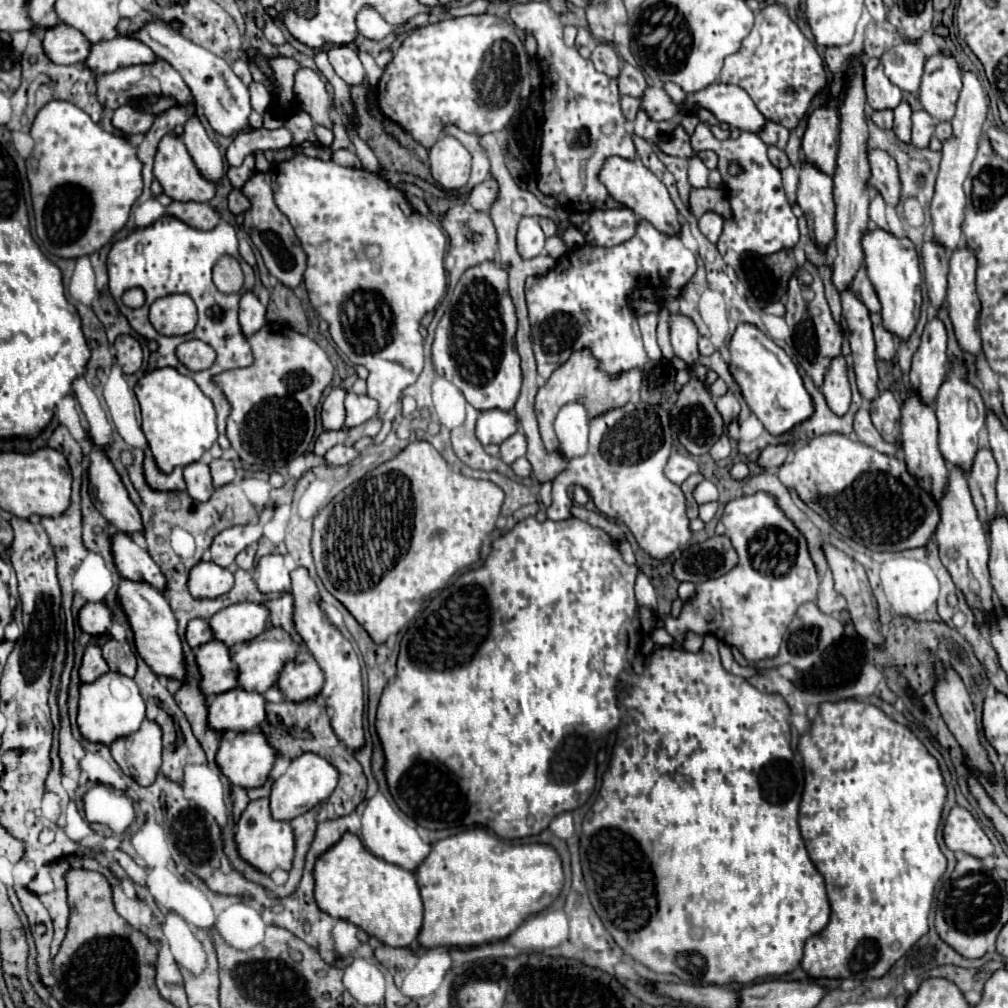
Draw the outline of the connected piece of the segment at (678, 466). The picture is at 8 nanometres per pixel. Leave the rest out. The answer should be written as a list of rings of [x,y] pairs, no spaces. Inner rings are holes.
[[[676,452],[670,456],[664,474],[674,482],[674,484],[682,484],[688,476],[698,472],[698,464],[696,460],[688,454],[688,452]]]

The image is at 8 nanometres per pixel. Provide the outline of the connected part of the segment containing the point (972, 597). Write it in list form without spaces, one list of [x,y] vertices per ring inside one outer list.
[[[950,466],[948,474],[948,486],[940,500],[940,524],[936,530],[938,548],[942,564],[948,568],[950,576],[954,578],[954,584],[964,592],[970,608],[976,610],[992,610],[992,584],[988,574],[988,540],[984,522],[980,522],[976,514],[976,506],[972,502],[968,484],[966,484],[966,472],[960,466]]]

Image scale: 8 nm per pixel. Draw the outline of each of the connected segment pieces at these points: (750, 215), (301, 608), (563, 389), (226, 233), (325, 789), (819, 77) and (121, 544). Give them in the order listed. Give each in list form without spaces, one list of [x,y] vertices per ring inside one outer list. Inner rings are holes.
[[[742,132],[740,138],[732,140],[718,140],[714,138],[700,138],[706,148],[700,150],[712,150],[718,154],[718,170],[722,174],[722,188],[728,194],[732,216],[724,218],[724,230],[718,240],[718,250],[720,254],[726,254],[726,250],[734,250],[738,254],[742,252],[754,252],[760,256],[774,254],[782,248],[792,248],[800,240],[798,232],[798,220],[792,214],[792,208],[786,200],[782,180],[780,180],[780,170],[770,164],[768,160],[768,146],[760,140],[758,134],[754,132]],[[736,162],[742,166],[742,172],[732,176],[728,172],[728,166]]]
[[[296,568],[292,572],[292,596],[294,596],[294,622],[296,630],[300,632],[302,640],[306,642],[312,656],[318,660],[320,668],[324,670],[326,682],[320,696],[326,702],[326,708],[332,710],[330,724],[338,740],[350,750],[356,752],[364,746],[364,700],[362,700],[362,680],[360,680],[360,662],[352,648],[352,644],[328,622],[326,614],[318,606],[318,588],[308,576],[304,568]]]
[[[588,348],[576,350],[568,358],[568,362],[564,362],[558,370],[554,370],[554,374],[548,378],[544,388],[540,388],[536,394],[534,408],[536,408],[536,416],[538,416],[538,424],[540,424],[540,436],[542,436],[546,450],[548,452],[558,450],[558,438],[554,434],[554,418],[564,404],[578,400],[586,406],[588,416],[598,416],[610,408],[626,404],[630,400],[630,396],[640,390],[640,384],[642,384],[642,370],[636,368],[636,370],[626,370],[616,376],[610,376],[608,372],[600,370],[600,362],[596,362],[594,354]]]
[[[166,214],[166,216],[158,218],[154,224],[146,226],[146,228],[136,228],[126,238],[116,240],[112,244],[112,248],[108,252],[108,276],[110,276],[110,292],[112,292],[120,312],[128,318],[130,326],[140,336],[144,336],[148,340],[156,340],[160,344],[158,352],[150,354],[148,368],[156,370],[162,366],[172,366],[178,372],[182,372],[184,376],[190,376],[202,388],[202,392],[214,402],[216,414],[218,414],[218,432],[224,434],[226,420],[228,420],[228,414],[232,408],[228,406],[228,400],[224,398],[224,392],[220,390],[220,386],[214,382],[214,376],[220,372],[226,372],[226,370],[234,370],[234,368],[246,368],[254,362],[252,348],[248,346],[248,338],[244,336],[240,322],[238,322],[238,300],[240,300],[242,292],[246,292],[254,286],[254,270],[248,262],[244,262],[244,258],[238,252],[238,238],[236,238],[234,226],[222,220],[216,228],[204,232],[204,230],[192,228],[192,226],[184,224],[182,220]],[[222,256],[234,256],[240,262],[242,272],[244,272],[244,288],[240,292],[222,294],[214,286],[212,268]],[[132,288],[144,290],[146,302],[142,308],[124,306],[122,296],[126,290],[132,290]],[[170,294],[188,294],[198,308],[198,324],[192,332],[188,332],[184,336],[162,336],[154,330],[154,326],[148,320],[148,310],[150,310],[152,302],[158,298],[170,296]],[[188,340],[202,340],[214,348],[216,362],[208,370],[192,372],[178,360],[176,348]]]
[[[306,752],[298,758],[294,758],[292,764],[288,766],[288,770],[278,780],[274,780],[272,794],[270,794],[272,816],[276,820],[288,820],[290,822],[296,816],[318,806],[322,800],[330,798],[330,794],[336,790],[336,786],[338,786],[338,768],[334,764],[330,764],[328,760],[324,760],[322,756]]]
[[[778,4],[764,6],[756,14],[754,26],[748,38],[744,38],[740,50],[724,60],[720,80],[744,88],[764,118],[774,120],[786,128],[794,128],[798,124],[814,94],[826,86],[824,62],[820,54],[800,32],[798,24],[790,20],[786,10]]]
[[[114,534],[112,536],[112,552],[116,560],[116,568],[122,574],[122,578],[132,582],[148,582],[156,590],[164,592],[164,586],[168,586],[162,570],[156,566],[156,562],[150,558],[148,552],[142,552],[142,548],[128,536],[128,534]]]

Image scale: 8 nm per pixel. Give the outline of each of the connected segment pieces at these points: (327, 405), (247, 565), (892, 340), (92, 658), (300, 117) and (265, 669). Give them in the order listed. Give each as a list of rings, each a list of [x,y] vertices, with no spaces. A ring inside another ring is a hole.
[[[342,386],[332,388],[322,404],[322,424],[326,430],[340,430],[344,426],[344,396],[346,390]]]
[[[250,544],[246,550],[242,550],[242,552],[236,556],[236,564],[238,564],[238,568],[244,568],[244,570],[252,570],[252,568],[254,568],[256,548],[258,548],[258,544]]]
[[[880,312],[872,314],[870,318],[872,318],[872,326],[874,326],[874,338],[876,338],[876,356],[882,360],[890,360],[896,350],[896,336],[884,328]]]
[[[88,644],[82,658],[82,666],[80,666],[80,680],[92,682],[106,672],[108,672],[108,664],[102,658],[102,648],[96,644]]]
[[[296,110],[284,124],[292,134],[294,134],[294,142],[304,142],[304,140],[314,140],[314,122],[312,118],[308,118],[308,114],[304,114],[302,110]]]
[[[272,626],[272,628],[266,628],[260,636],[248,640],[248,642],[242,642],[242,644],[234,644],[230,648],[230,654],[232,654],[232,660],[236,662],[238,666],[238,684],[246,690],[256,690],[260,694],[264,694],[270,686],[274,686],[280,678],[280,672],[284,668],[284,662],[290,662],[292,658],[296,658],[300,646],[292,640],[292,636],[280,628],[280,626]]]

